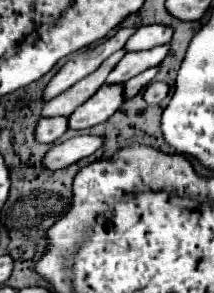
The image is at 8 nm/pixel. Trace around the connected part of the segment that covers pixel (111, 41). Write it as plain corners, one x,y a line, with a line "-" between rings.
122,28
112,38
108,38
106,42
100,42
100,44
88,48
88,50
70,54
68,60
64,62
64,66
46,84
42,100
48,102
48,100
56,98
58,94
62,94
64,90
68,90
78,80
82,80
84,76
92,74
110,54
114,54
116,50
120,50
124,46
126,38
130,38
132,32
134,32
134,28

